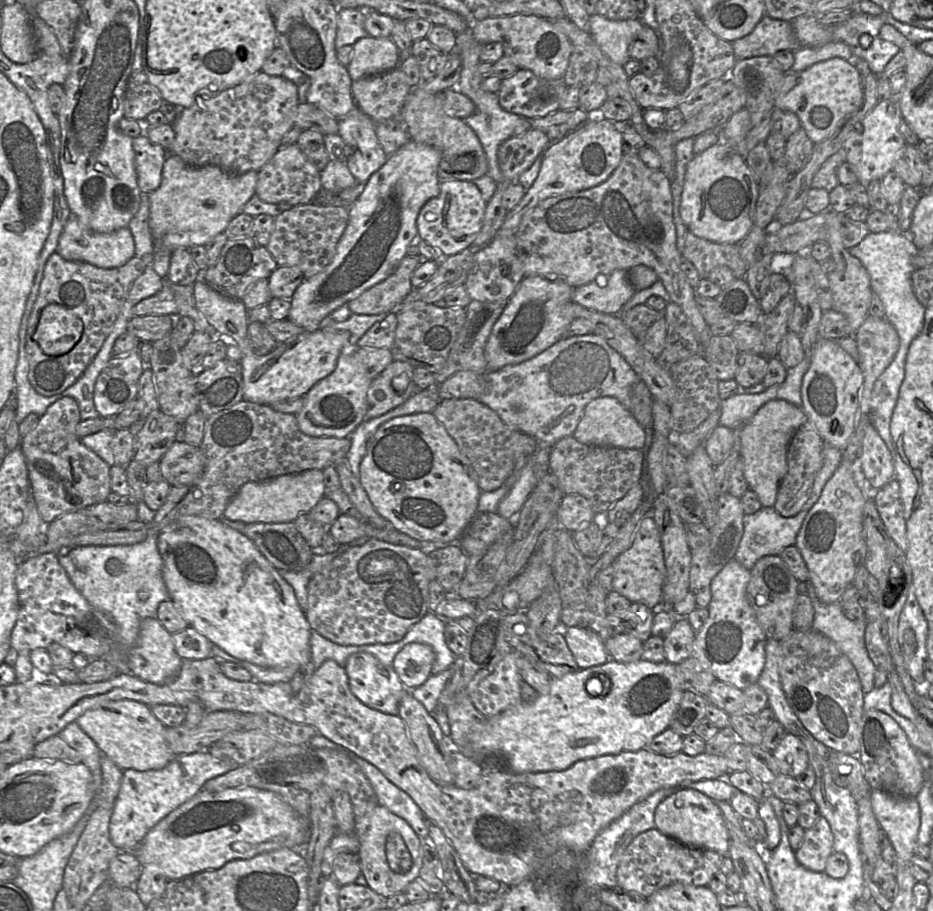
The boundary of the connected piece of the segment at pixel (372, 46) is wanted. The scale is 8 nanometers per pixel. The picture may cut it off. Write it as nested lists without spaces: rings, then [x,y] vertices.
[[[390,37],[359,39],[352,49],[347,71],[352,81],[398,67],[400,52]]]

